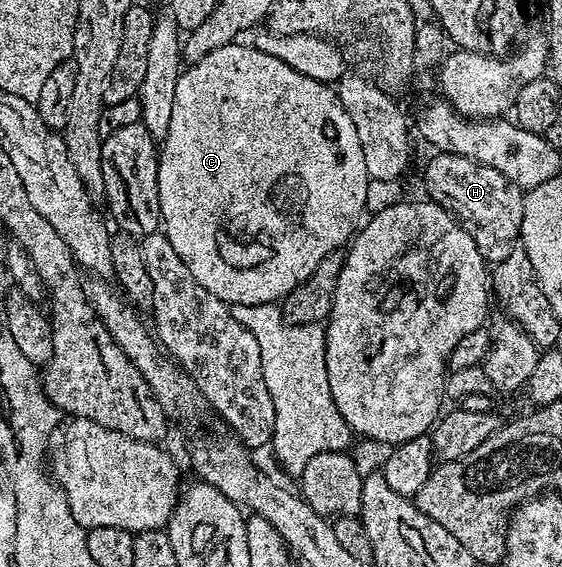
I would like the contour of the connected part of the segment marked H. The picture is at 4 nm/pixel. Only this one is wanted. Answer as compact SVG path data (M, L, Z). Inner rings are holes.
M440 152L426 164L425 195L465 225L466 233L476 242L483 260L496 265L519 243L524 214L523 189L516 187L500 170L484 166L460 154Z

